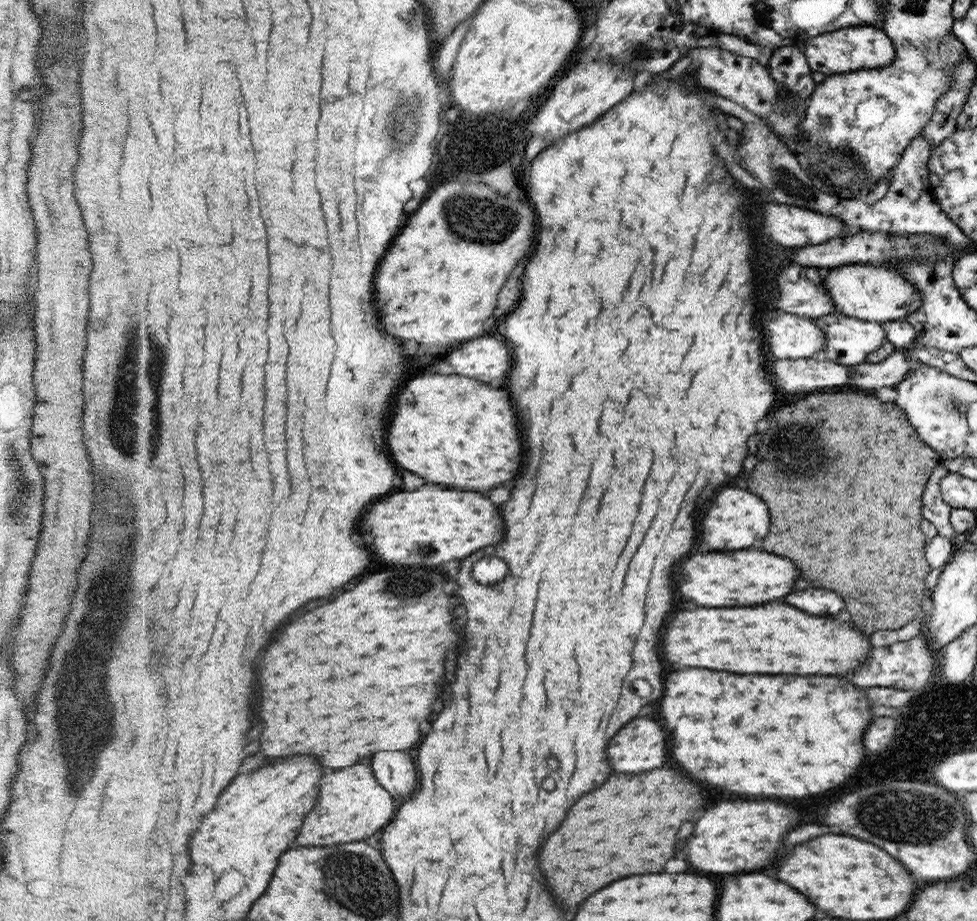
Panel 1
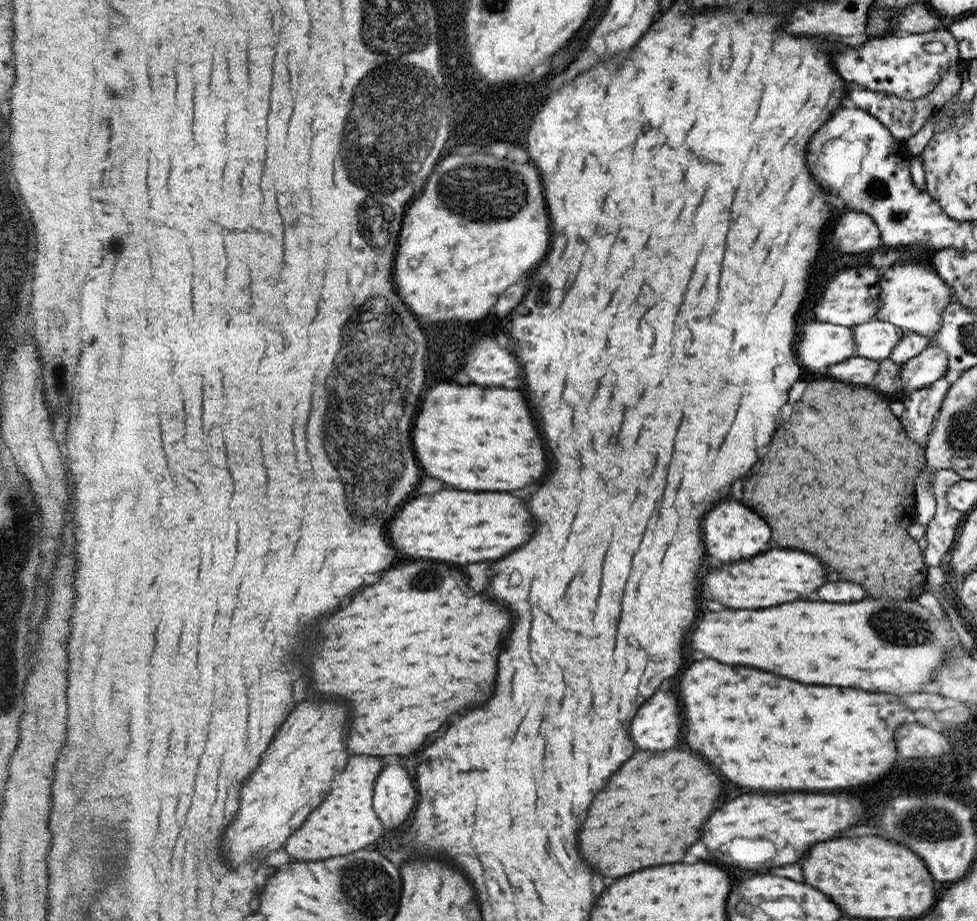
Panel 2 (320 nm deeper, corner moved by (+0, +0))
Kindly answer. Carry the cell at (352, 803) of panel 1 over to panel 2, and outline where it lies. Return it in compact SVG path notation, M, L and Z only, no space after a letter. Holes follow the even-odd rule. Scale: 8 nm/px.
M354 756L346 774L338 780L338 786L334 786L334 794L330 794L326 804L310 816L310 822L306 822L306 826L302 826L302 830L290 838L288 852L296 860L326 860L376 844L384 834L384 826L374 810L374 790L384 768L384 758Z

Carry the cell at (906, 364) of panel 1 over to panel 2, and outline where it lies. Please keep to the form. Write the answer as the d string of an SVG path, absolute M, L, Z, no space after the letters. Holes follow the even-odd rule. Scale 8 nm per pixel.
M930 344L920 354L900 364L900 368L903 392L909 394L940 380L946 374L948 356L946 351Z

